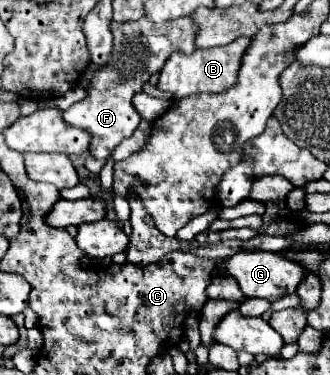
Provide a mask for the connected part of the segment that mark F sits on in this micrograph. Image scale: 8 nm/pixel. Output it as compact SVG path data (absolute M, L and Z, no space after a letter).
M147 17L127 23L111 21L113 33L113 53L107 65L97 67L95 75L89 81L87 97L73 103L65 113L63 119L73 125L81 127L91 133L91 147L89 153L97 159L107 159L113 149L127 137L133 135L137 125L141 123L141 115L133 107L133 95L143 91L143 83L149 81L153 73L159 73L173 51L193 53L195 37L199 27L193 23L191 17L179 17L173 21L153 23Z

